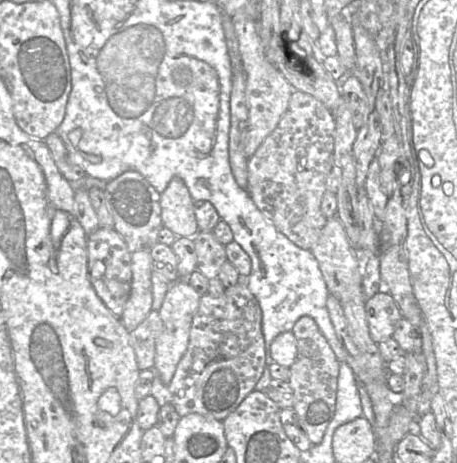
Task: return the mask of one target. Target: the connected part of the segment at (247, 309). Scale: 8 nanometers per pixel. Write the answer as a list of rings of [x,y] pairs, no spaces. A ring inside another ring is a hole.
[[[246,283],[226,288],[220,296],[202,295],[192,320],[187,350],[167,386],[171,405],[181,417],[196,413],[222,422],[248,394],[256,390],[258,381],[269,370],[269,364],[275,363],[269,358],[268,347],[262,332],[260,305]]]

